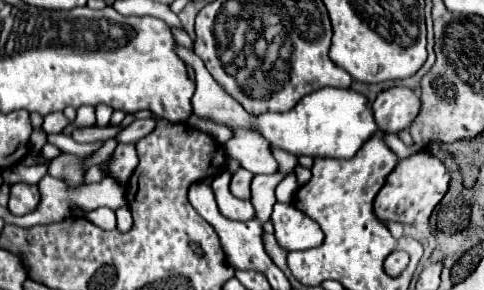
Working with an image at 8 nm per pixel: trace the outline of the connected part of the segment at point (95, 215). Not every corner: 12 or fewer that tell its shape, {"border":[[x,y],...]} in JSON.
{"border":[[111,208],[87,212],[87,220],[103,230],[115,228],[115,212]]}

